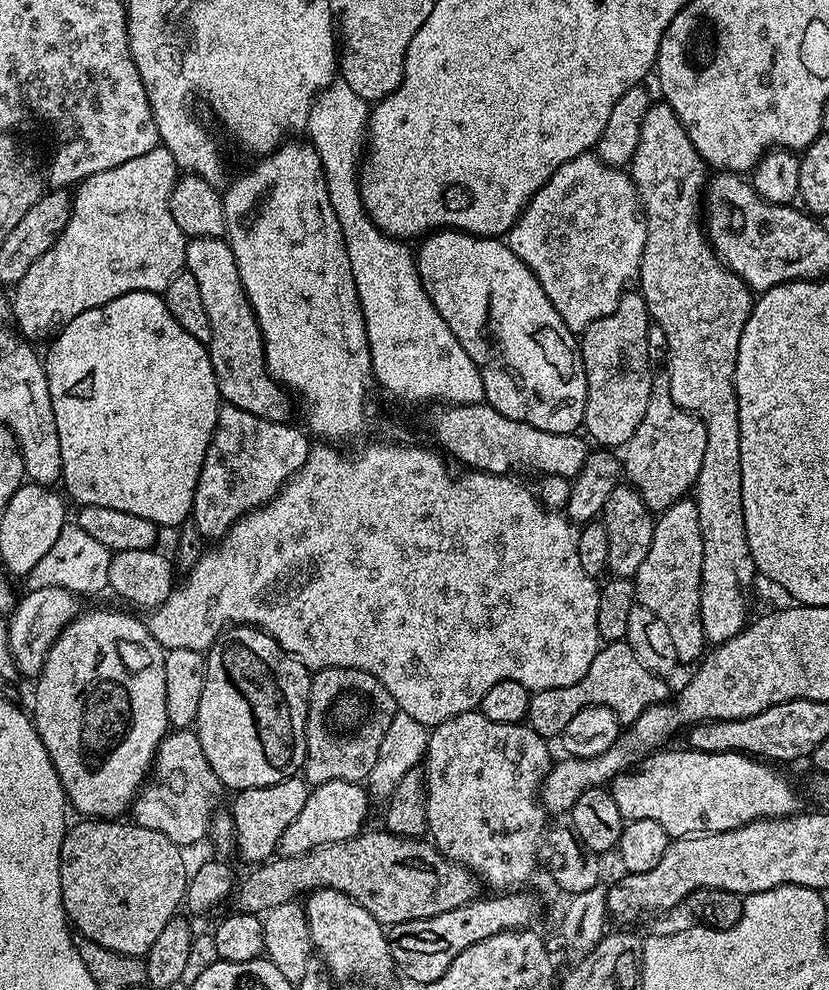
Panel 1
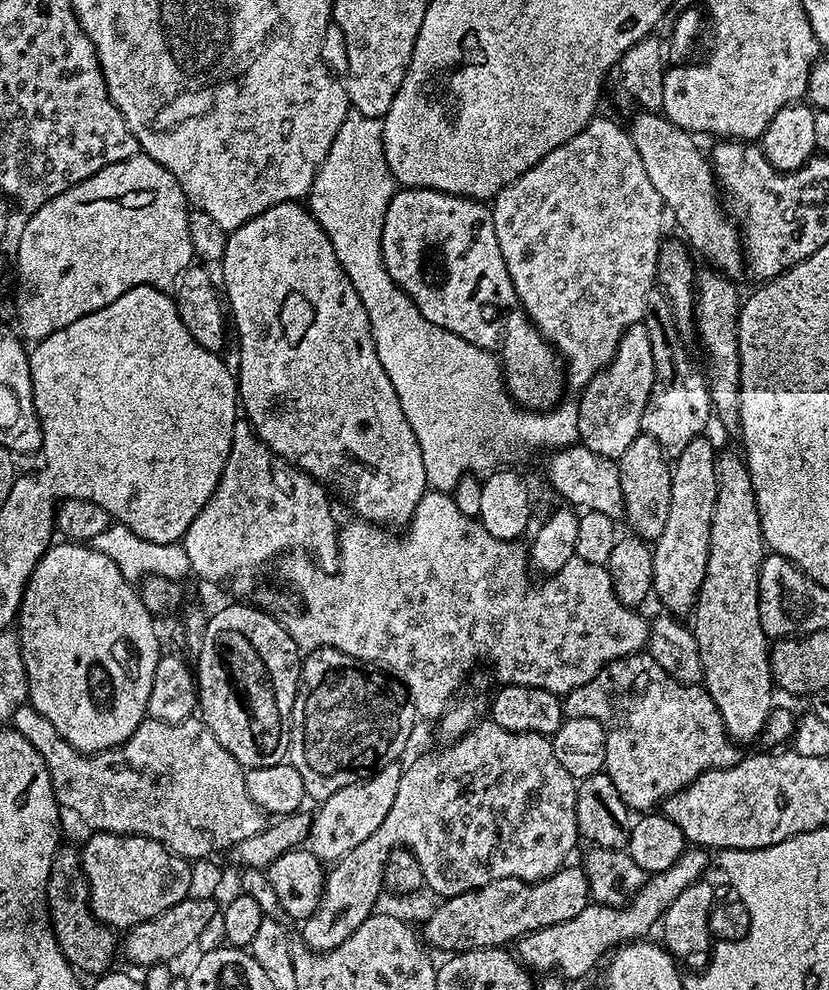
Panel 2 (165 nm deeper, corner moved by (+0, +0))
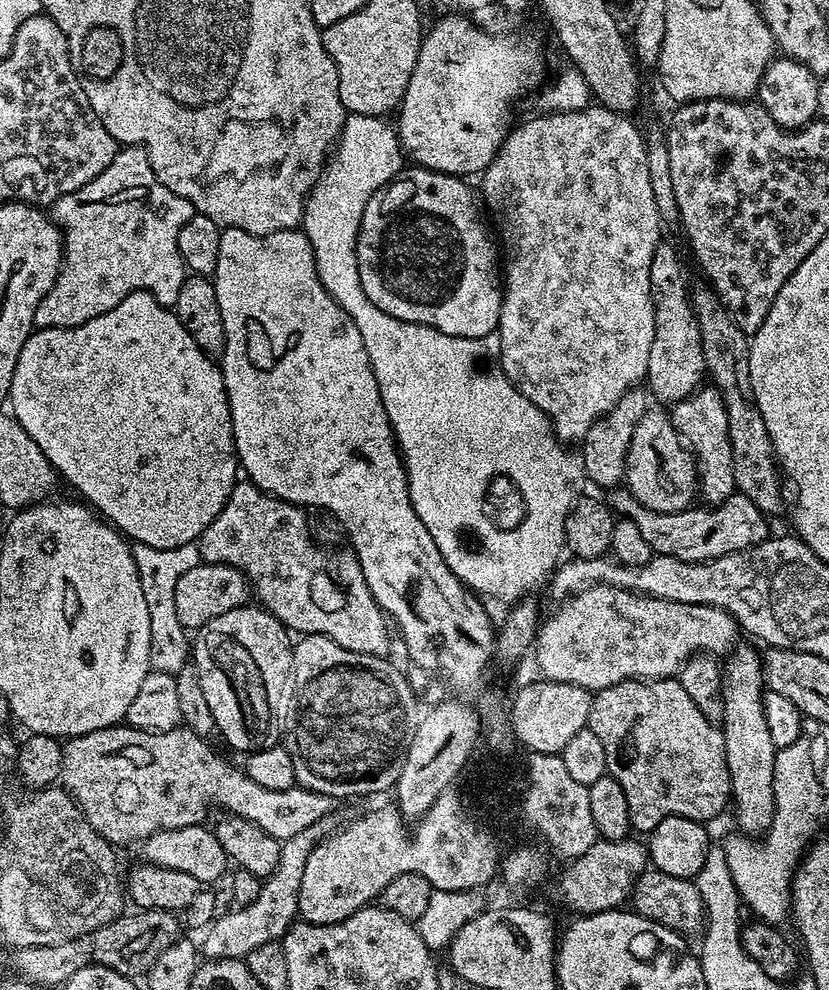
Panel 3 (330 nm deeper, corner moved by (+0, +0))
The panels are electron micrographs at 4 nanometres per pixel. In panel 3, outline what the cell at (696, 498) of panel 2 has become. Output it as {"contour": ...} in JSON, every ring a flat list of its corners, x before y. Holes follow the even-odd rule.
{"contour":[[701,386,685,400,671,405,670,415,676,433,688,446,696,462,698,496,705,505,722,504,727,496,737,491,734,482,734,458,731,457,730,434,727,432,727,412,716,387]]}

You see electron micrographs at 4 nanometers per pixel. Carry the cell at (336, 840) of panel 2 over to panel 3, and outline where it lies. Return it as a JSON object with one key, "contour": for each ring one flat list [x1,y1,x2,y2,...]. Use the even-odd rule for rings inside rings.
{"contour":[[321,822,314,826,306,826,306,830,302,830,302,834,294,834,294,838,283,841,280,844,280,861,278,866,269,874,261,883,258,890,258,898,254,898,254,902,250,902,250,906,245,908,236,908,225,913,224,916,217,916,211,924,208,925,204,936,204,948,202,944,202,952,208,960,244,960,250,954,250,950,256,950,258,946,263,944,271,944,279,941,284,933,288,931,298,916,300,907,298,906,298,885,302,878,302,870,306,858,310,858,310,854,316,848,321,840,329,835,330,828,327,823]]}

